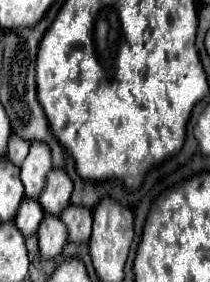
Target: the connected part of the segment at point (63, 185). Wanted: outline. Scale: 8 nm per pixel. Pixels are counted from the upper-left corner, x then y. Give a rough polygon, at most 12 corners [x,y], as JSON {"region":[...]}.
{"region":[[51,170],[39,194],[47,214],[69,206],[73,182],[65,170]]}

